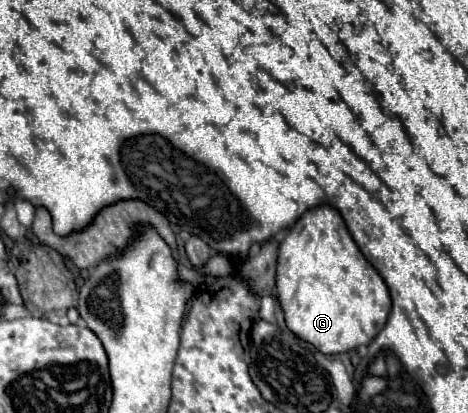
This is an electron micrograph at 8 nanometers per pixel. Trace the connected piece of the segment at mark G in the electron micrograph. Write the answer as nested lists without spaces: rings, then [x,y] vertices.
[[[329,204],[307,210],[281,242],[277,296],[289,330],[323,354],[339,354],[369,344],[385,326],[391,310],[383,278],[353,242],[339,210]]]

